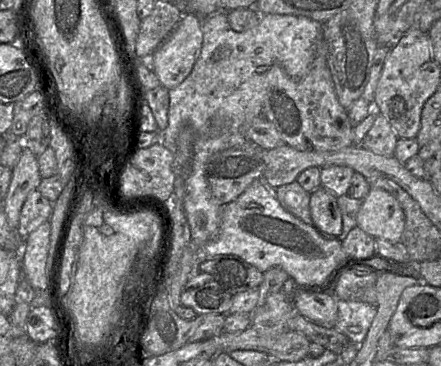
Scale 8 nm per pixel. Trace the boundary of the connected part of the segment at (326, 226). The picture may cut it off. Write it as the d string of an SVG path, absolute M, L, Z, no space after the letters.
M321 186L310 194L312 225L325 237L339 238L342 231L342 216L337 197Z

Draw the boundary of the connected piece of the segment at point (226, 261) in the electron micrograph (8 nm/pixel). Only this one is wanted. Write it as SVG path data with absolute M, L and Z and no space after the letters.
M234 255L204 258L197 264L197 270L212 276L232 295L258 288L263 281L263 272Z

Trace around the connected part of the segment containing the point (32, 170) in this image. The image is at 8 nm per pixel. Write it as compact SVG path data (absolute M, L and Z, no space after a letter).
M23 148L20 159L12 170L10 185L1 205L10 227L19 227L21 208L41 180L37 156L28 148Z

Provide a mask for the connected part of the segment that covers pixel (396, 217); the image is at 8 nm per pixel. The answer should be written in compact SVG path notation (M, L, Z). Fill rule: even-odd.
M371 188L361 203L357 227L374 238L400 242L405 216L399 202L388 192Z

